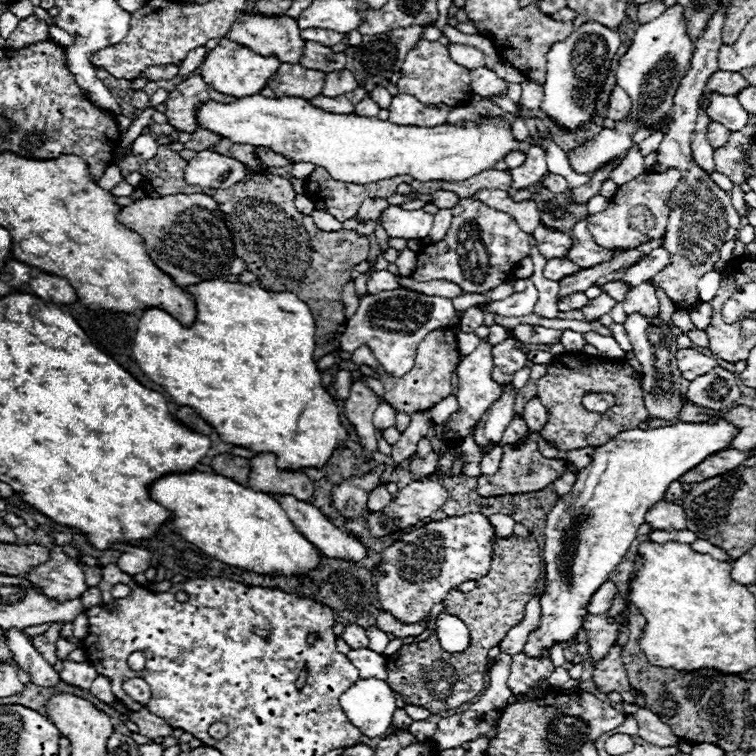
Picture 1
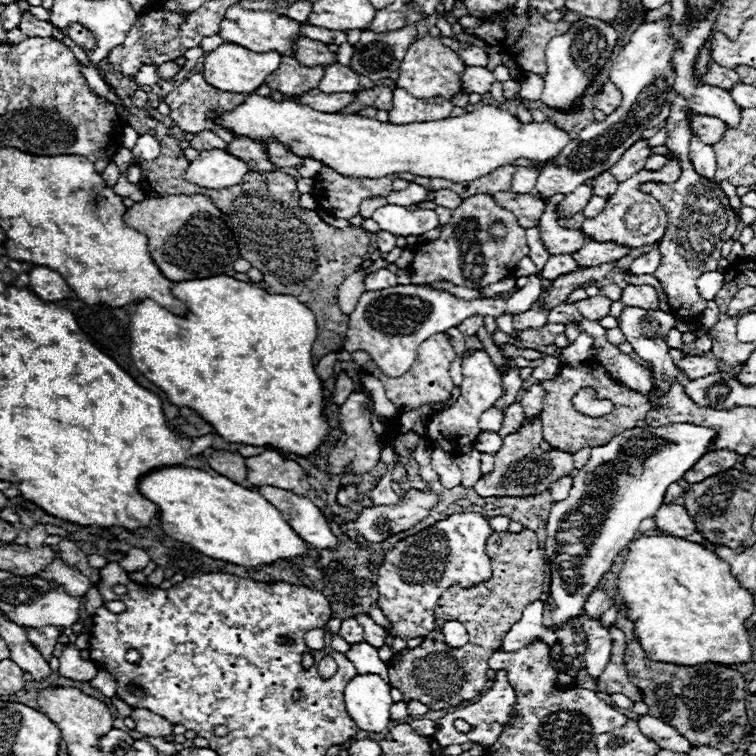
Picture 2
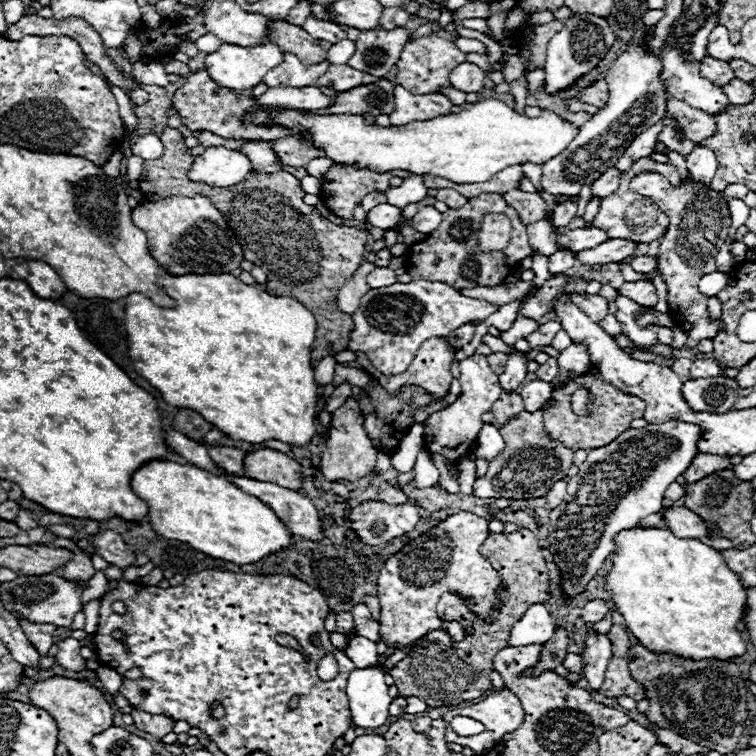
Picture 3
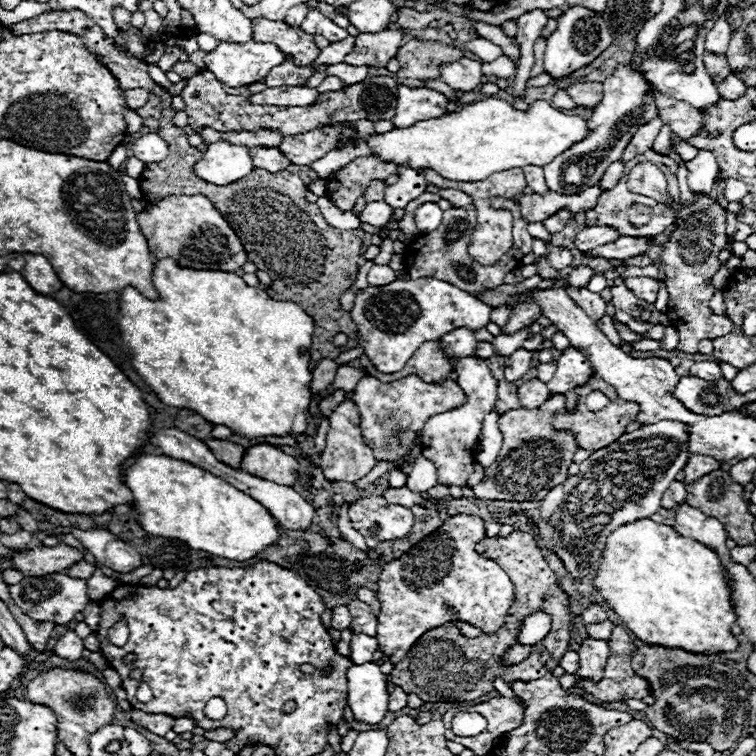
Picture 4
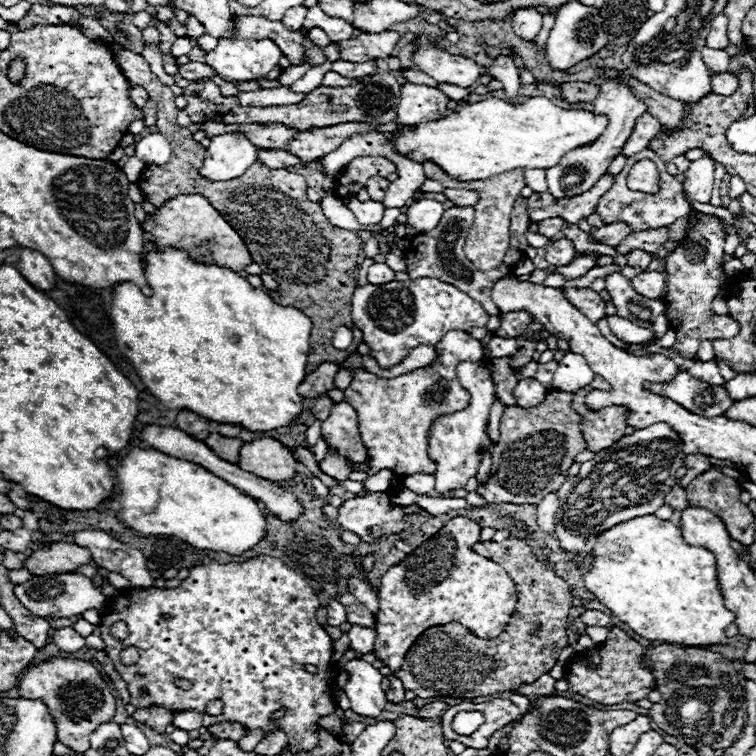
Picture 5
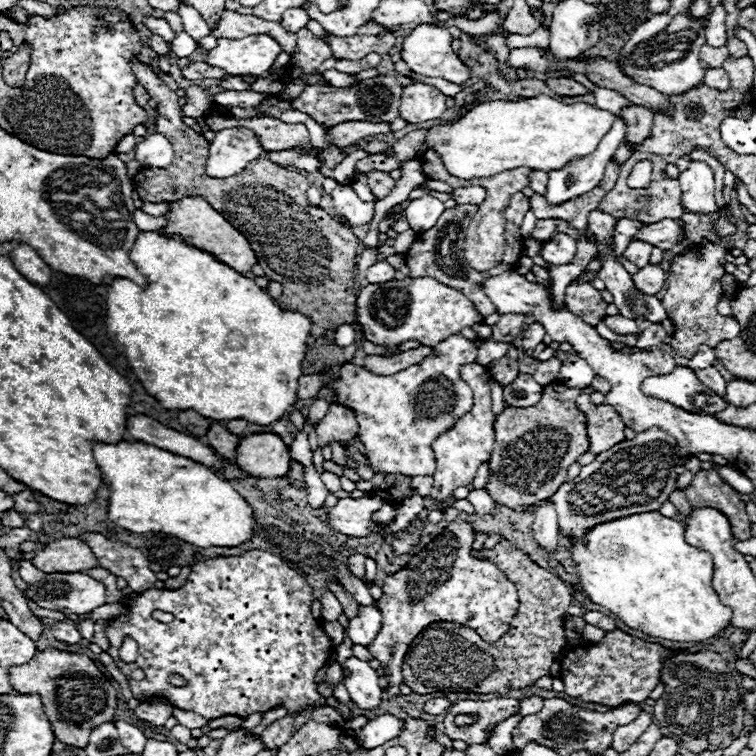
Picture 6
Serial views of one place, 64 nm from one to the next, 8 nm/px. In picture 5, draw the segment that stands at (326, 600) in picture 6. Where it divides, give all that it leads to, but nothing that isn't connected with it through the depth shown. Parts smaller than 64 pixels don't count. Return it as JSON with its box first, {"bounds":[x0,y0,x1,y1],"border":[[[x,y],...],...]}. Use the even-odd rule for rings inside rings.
{"bounds":[326,600,346,626],"border":[[[330,600],[326,610],[328,610],[328,624],[330,626],[340,626],[346,622],[346,608],[338,600]]]}

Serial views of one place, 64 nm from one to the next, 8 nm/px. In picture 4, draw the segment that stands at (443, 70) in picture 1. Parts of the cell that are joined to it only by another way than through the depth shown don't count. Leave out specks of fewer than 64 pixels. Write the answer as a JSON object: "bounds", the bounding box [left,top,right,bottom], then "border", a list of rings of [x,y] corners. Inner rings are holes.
{"bounds":[396,38,464,88],"border":[[[412,38],[396,56],[400,64],[396,82],[408,88],[426,88],[426,80],[440,80],[440,64],[452,64],[460,58],[464,58],[464,54],[456,46]]]}

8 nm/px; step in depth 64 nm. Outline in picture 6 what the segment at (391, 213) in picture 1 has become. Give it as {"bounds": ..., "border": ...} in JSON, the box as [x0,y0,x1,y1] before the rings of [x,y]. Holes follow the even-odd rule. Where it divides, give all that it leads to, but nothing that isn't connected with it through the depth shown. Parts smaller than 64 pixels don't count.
{"bounds":[332,186,446,232],"border":[[[338,186],[332,194],[332,206],[336,214],[342,214],[350,226],[368,224],[374,218],[374,202],[364,202],[350,186]],[[426,194],[424,198],[412,200],[408,204],[408,216],[406,218],[408,218],[408,224],[414,232],[424,232],[438,222],[438,218],[444,210],[446,210],[444,202]]]}

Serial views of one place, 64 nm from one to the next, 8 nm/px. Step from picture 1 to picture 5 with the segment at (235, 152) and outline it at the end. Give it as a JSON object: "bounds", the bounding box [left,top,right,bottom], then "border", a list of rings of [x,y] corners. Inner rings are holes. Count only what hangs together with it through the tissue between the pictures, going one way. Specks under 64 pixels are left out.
{"bounds":[258,150,304,168],"border":[[[258,150],[258,162],[262,162],[268,168],[288,168],[288,166],[304,166],[302,160],[296,156],[284,152],[284,150]]]}

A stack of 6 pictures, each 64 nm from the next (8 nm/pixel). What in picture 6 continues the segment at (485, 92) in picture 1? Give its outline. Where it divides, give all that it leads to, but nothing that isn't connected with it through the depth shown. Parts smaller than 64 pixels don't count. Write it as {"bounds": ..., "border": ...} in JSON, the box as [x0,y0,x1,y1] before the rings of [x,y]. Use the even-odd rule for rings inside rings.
{"bounds":[402,24,470,84],"border":[[[420,24],[418,28],[412,30],[410,36],[404,38],[402,44],[402,60],[410,66],[412,72],[428,78],[444,78],[454,84],[464,84],[470,78],[470,68],[454,54],[450,48],[450,32],[446,28],[438,28],[432,24]]]}

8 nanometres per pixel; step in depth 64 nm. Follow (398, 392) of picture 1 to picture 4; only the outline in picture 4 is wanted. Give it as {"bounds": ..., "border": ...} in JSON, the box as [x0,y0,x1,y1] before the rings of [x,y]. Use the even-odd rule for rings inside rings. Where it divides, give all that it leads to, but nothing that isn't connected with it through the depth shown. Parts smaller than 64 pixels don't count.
{"bounds":[360,340,452,384],"border":[[[430,340],[424,342],[412,356],[412,360],[406,364],[406,368],[402,368],[396,374],[382,374],[374,368],[374,364],[362,354],[360,356],[362,368],[366,374],[372,374],[374,378],[378,378],[380,382],[396,382],[400,378],[406,378],[410,374],[418,376],[420,380],[428,382],[428,384],[440,384],[442,380],[446,380],[452,374],[452,362],[450,358],[444,354],[444,350],[440,348],[438,340]]]}

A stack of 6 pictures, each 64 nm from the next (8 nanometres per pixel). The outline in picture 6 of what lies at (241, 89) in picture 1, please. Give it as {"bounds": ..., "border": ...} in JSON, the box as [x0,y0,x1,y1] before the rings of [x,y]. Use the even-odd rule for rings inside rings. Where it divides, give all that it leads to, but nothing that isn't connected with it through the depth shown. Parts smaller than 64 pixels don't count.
{"bounds":[206,36,282,76],"border":[[[246,36],[240,40],[218,38],[218,46],[208,52],[206,62],[210,66],[222,68],[228,76],[248,76],[248,74],[266,76],[280,52],[282,52],[282,48],[280,48],[280,44],[276,44],[276,40],[272,40],[272,36]]]}

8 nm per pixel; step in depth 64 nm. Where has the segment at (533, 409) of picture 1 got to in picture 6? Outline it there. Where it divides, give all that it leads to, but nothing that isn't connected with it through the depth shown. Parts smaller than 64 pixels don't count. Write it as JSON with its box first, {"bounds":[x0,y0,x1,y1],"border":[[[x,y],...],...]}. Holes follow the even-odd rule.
{"bounds":[504,374,544,408],"border":[[[520,374],[510,386],[504,388],[504,402],[512,406],[528,408],[540,400],[542,390],[544,388],[530,374]]]}

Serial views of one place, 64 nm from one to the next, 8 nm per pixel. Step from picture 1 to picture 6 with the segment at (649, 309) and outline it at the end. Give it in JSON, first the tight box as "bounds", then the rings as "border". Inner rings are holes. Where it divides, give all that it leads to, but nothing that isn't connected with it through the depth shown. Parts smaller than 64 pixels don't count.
{"bounds":[632,266,666,296],"border":[[[644,266],[640,268],[636,274],[632,274],[632,280],[636,284],[636,288],[640,288],[640,292],[648,294],[648,296],[656,296],[666,282],[666,272],[660,266]]]}

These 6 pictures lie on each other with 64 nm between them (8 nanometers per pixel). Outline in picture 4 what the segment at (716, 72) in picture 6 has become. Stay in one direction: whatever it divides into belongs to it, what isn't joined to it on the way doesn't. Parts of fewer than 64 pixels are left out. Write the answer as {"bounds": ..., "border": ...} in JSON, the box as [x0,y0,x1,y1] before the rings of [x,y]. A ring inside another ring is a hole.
{"bounds":[716,74,746,100],"border":[[[730,74],[724,82],[716,84],[716,88],[718,88],[718,92],[720,92],[726,100],[738,100],[740,96],[746,94],[746,84],[744,84],[738,76],[734,76],[734,74]]]}

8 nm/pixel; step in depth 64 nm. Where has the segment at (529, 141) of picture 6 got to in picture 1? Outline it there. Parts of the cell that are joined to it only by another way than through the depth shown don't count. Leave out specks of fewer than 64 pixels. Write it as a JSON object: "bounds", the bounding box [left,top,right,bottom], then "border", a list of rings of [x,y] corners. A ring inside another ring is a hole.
{"bounds":[196,94,518,184],"border":[[[262,94],[236,98],[230,104],[208,100],[196,110],[196,120],[200,128],[218,134],[224,140],[234,144],[250,144],[272,148],[274,152],[282,154],[292,162],[310,162],[328,170],[328,174],[338,182],[352,182],[352,184],[370,184],[376,180],[386,180],[394,176],[408,174],[420,182],[434,182],[434,180],[466,180],[474,174],[480,174],[492,168],[498,160],[502,160],[508,152],[518,148],[518,142],[510,134],[510,128],[504,122],[496,122],[490,118],[482,120],[482,126],[476,128],[472,124],[462,126],[448,126],[440,124],[434,128],[420,128],[420,126],[396,126],[392,122],[382,122],[378,118],[356,116],[356,114],[332,114],[322,108],[312,106],[304,98],[264,98]]]}

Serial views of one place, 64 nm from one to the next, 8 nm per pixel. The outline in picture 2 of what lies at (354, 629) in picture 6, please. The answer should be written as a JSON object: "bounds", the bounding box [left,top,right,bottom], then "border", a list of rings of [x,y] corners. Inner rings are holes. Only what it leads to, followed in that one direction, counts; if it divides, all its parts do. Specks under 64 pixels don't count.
{"bounds":[346,642,388,680],"border":[[[368,642],[352,644],[346,656],[348,660],[352,660],[352,664],[356,664],[356,670],[360,674],[378,674],[384,680],[388,678],[388,664],[378,658],[378,650],[372,648]]]}

